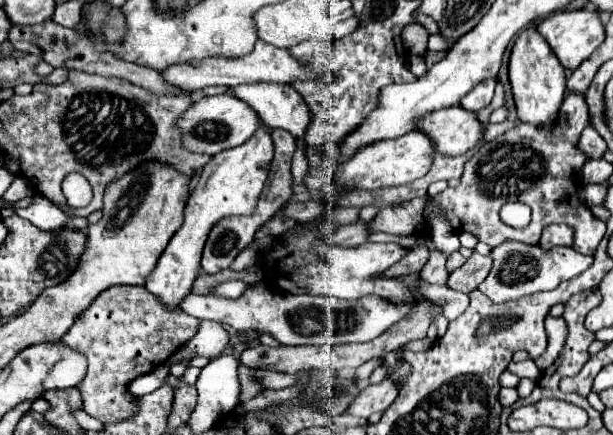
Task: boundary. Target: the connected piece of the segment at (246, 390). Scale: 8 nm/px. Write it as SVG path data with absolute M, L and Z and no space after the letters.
M242 365L238 369L238 377L240 377L240 397L238 399L240 399L240 403L244 403L244 401L256 397L258 393L262 393L262 387L258 383L254 383L254 379L250 379L250 371L252 369L242 367Z

